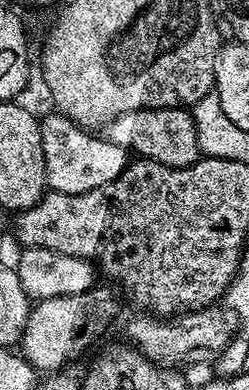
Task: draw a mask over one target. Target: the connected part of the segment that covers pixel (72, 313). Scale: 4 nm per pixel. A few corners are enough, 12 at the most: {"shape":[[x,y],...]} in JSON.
{"shape":[[96,287],[32,304],[22,357],[59,371],[114,323],[120,294]]}

